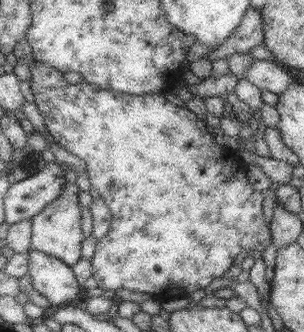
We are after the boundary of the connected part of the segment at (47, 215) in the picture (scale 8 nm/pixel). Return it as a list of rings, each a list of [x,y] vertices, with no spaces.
[[[66,168],[66,184],[56,198],[54,203],[48,204],[38,215],[31,218],[32,238],[31,248],[46,253],[51,257],[56,257],[73,267],[80,258],[82,259],[82,241],[84,231],[82,231],[82,214],[79,204],[78,194],[80,189],[76,185],[76,172],[72,168]]]

